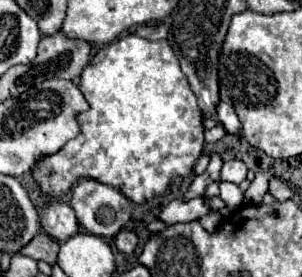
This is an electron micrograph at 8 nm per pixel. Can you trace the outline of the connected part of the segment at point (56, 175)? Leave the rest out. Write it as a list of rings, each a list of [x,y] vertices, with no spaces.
[[[132,33],[120,37],[110,47],[98,51],[88,67],[84,67],[80,91],[90,101],[90,109],[80,115],[80,135],[68,141],[56,155],[42,159],[32,171],[42,197],[48,197],[48,201],[62,199],[80,177],[92,177],[100,183],[120,189],[130,201],[142,203],[164,193],[172,183],[178,183],[192,173],[192,167],[202,155],[204,147],[202,111],[166,39],[148,41]]]

